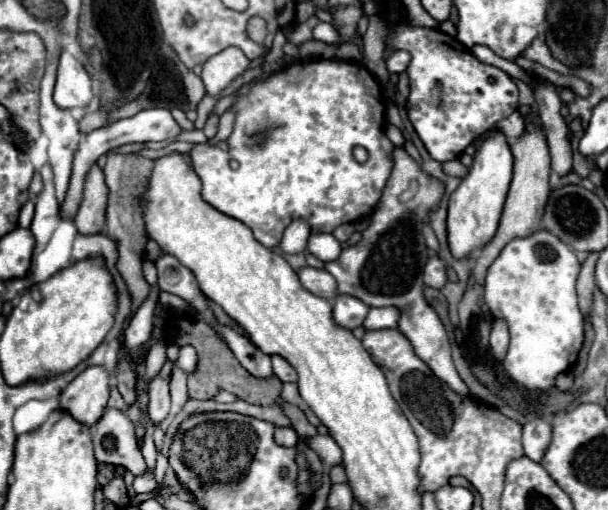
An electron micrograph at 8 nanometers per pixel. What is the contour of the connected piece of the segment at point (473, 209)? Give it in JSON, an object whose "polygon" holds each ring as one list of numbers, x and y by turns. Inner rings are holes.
{"polygon":[[491,129,489,135,481,141,477,153,473,155,473,165,469,173,463,177,461,185,449,197,447,233,449,233,451,253,457,259,475,253,495,235,501,209,507,197,507,189,511,183,511,169,513,169,513,155,507,137,499,129]]}

